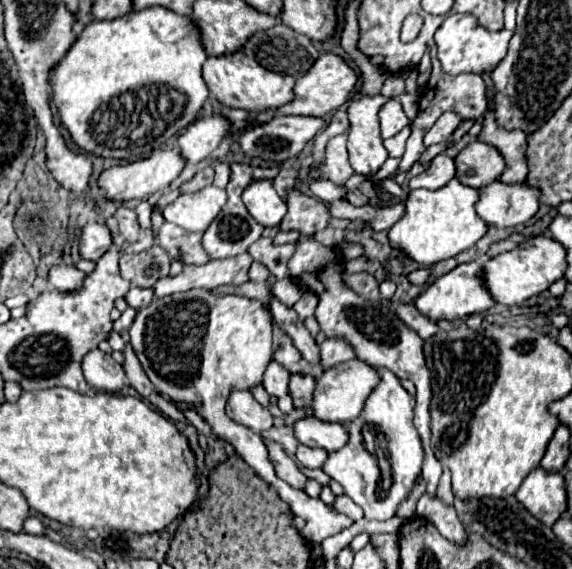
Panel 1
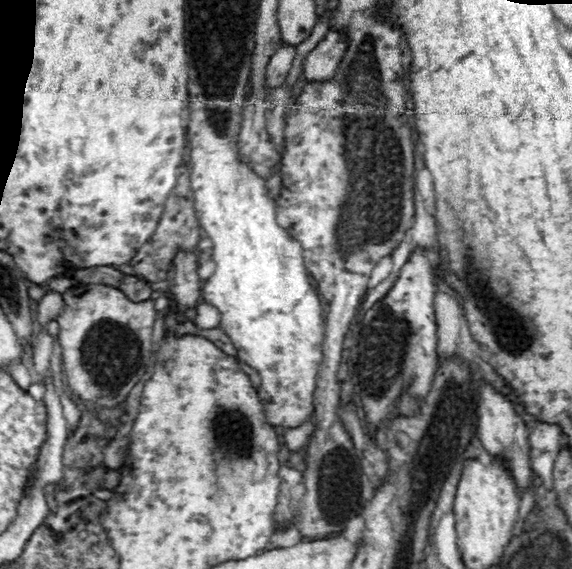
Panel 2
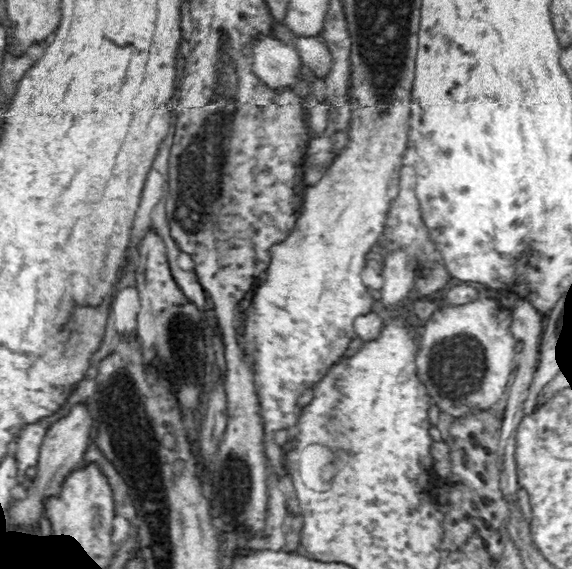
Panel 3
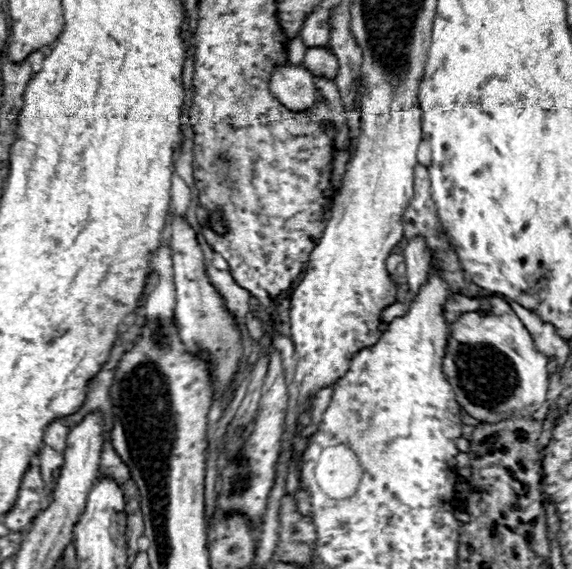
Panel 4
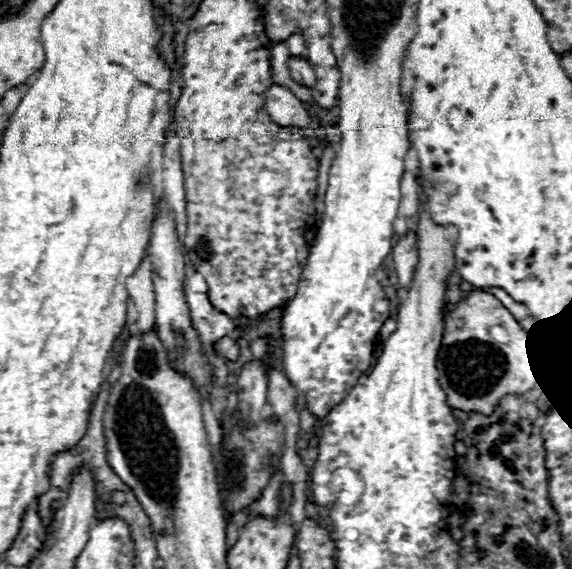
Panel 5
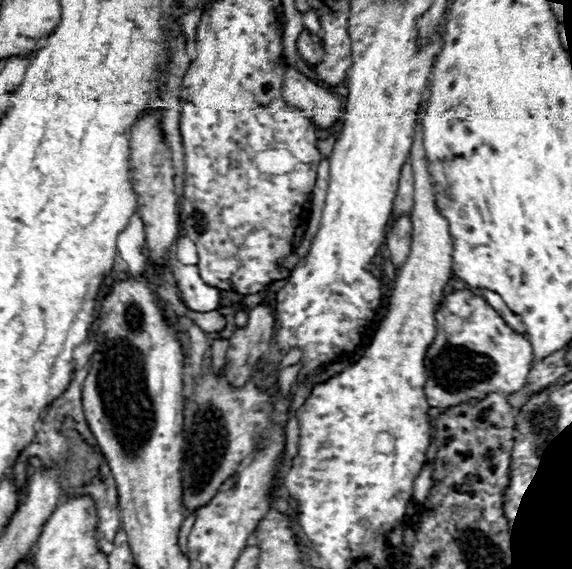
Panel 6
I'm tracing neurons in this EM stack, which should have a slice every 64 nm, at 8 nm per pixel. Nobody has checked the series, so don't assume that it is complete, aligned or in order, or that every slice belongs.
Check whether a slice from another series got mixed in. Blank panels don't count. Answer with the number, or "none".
1

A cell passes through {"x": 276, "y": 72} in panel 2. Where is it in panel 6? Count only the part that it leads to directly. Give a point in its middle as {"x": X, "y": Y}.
{"x": 310, "y": 47}

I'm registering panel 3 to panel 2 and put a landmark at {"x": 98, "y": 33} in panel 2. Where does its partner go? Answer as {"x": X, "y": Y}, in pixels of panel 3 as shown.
{"x": 494, "y": 38}

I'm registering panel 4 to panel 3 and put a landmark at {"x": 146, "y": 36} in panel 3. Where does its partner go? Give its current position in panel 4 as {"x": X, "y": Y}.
{"x": 154, "y": 49}

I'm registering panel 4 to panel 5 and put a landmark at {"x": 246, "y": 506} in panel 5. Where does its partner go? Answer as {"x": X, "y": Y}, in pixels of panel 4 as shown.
{"x": 226, "y": 488}

